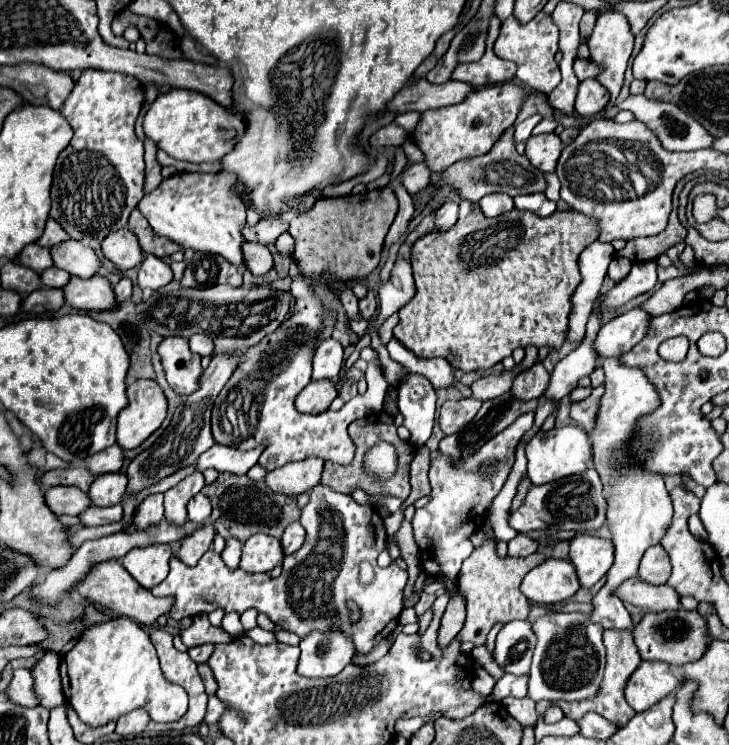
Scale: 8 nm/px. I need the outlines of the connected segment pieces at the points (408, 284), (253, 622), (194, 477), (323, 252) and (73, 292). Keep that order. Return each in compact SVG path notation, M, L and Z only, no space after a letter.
M397 258L389 280L379 288L379 316L369 322L371 326L383 324L385 318L395 314L403 304L407 304L415 296L415 282L413 282L413 268L409 258Z
M250 608L240 615L240 621L245 632L257 626L257 616L258 612L254 608Z
M193 472L191 476L183 478L177 486L165 492L165 518L171 524L185 524L187 520L187 502L201 492L205 486L205 478L201 472Z
M391 186L365 192L365 194L349 194L345 198L321 198L315 202L315 206L309 212L303 212L291 220L289 234L295 238L295 254L301 274L309 276L313 282L327 284L333 276L351 282L365 278L369 272L373 272L381 262L381 250L385 244L385 236L389 232L391 222L397 214L397 196L391 190Z
M95 274L91 280L71 278L71 282L63 288L65 302L83 312L103 312L113 310L117 306L113 286L107 278Z

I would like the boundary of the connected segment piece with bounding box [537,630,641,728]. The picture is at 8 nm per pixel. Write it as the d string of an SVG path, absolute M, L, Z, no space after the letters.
M605 630L603 642L605 642L605 648L607 648L607 666L605 666L603 684L599 686L599 696L595 696L595 700L583 700L583 702L561 702L561 700L559 700L559 702L557 702L557 700L555 700L555 702L539 702L539 704L537 704L539 716L545 716L545 712L547 712L549 706L559 706L559 708L563 710L563 714L565 714L567 718L575 720L575 722L577 722L583 714L595 712L595 714L607 718L609 722L617 724L619 728L621 728L623 724L627 724L627 722L631 720L631 716L635 716L635 710L627 704L625 694L623 694L629 676L631 676L631 674L635 672L635 668L641 664L641 656L639 656L639 652L637 652L637 648L635 648L633 636L631 636L631 632L627 632L627 630Z

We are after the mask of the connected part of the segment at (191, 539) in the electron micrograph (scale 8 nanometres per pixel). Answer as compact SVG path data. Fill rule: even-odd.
M211 524L195 530L193 534L185 536L181 540L179 550L175 552L175 556L187 566L195 566L199 562L199 558L203 556L203 552L207 552L211 548L213 536L215 536L215 528L211 528Z

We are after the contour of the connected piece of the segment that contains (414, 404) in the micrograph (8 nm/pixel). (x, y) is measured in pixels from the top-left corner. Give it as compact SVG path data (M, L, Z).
M409 374L399 384L399 412L403 414L403 426L411 432L411 444L421 448L431 436L435 418L435 390L423 376Z

